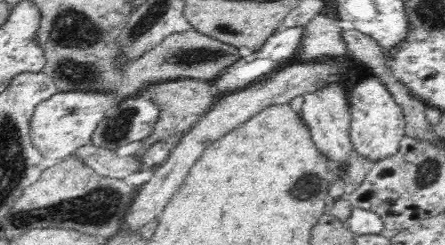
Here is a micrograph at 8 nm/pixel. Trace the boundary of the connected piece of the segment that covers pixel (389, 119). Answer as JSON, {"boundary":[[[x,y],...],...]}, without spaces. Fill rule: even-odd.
{"boundary":[[[370,73],[348,92],[347,98],[351,113],[350,139],[354,152],[368,158],[373,163],[379,162],[381,158],[397,154],[401,138],[405,135],[406,122],[402,108],[385,84]]]}

